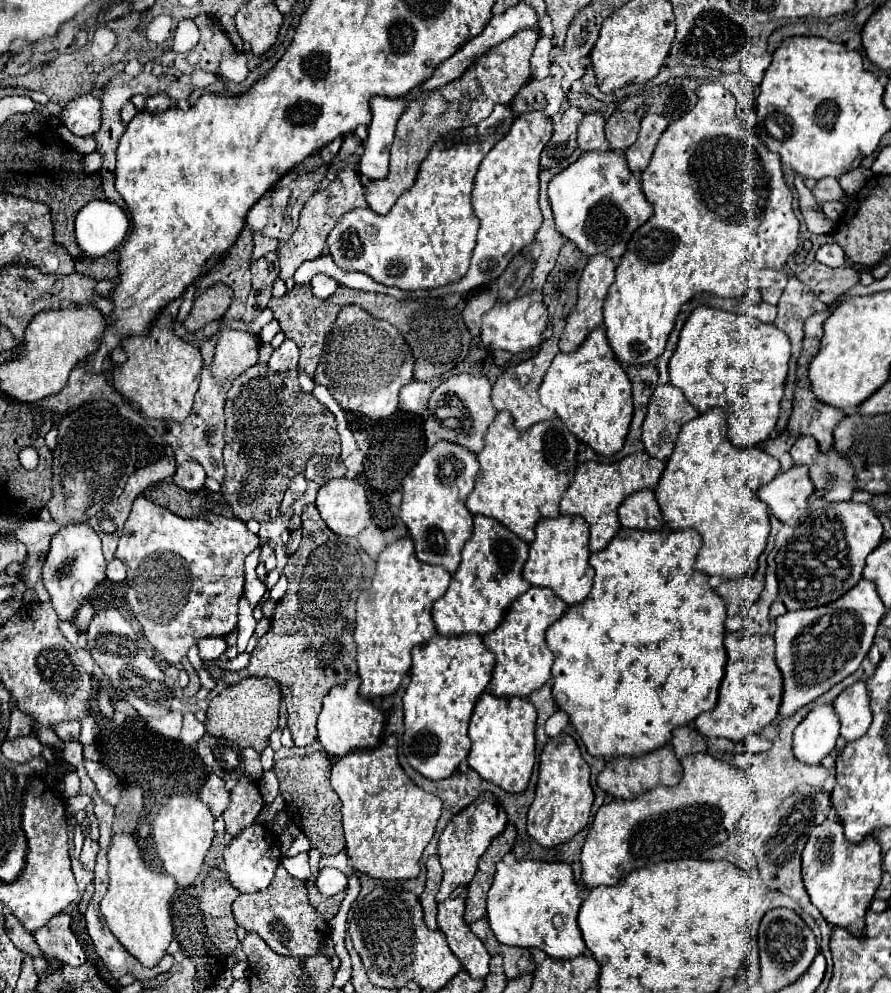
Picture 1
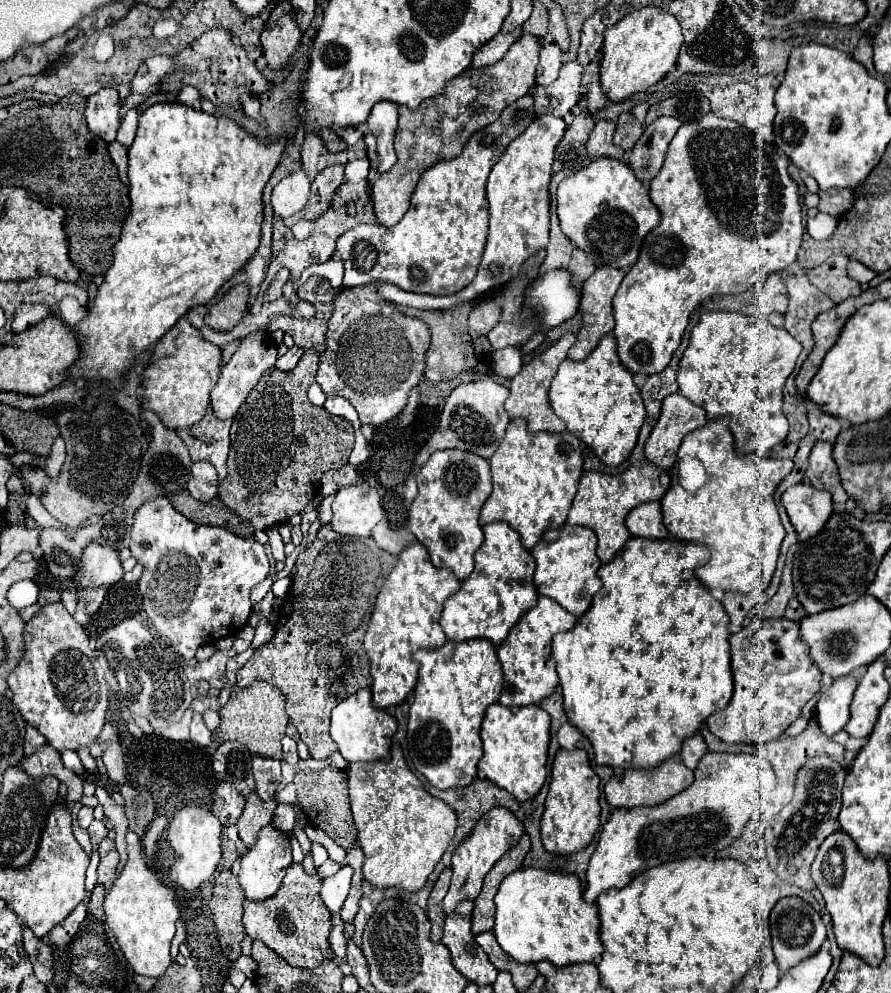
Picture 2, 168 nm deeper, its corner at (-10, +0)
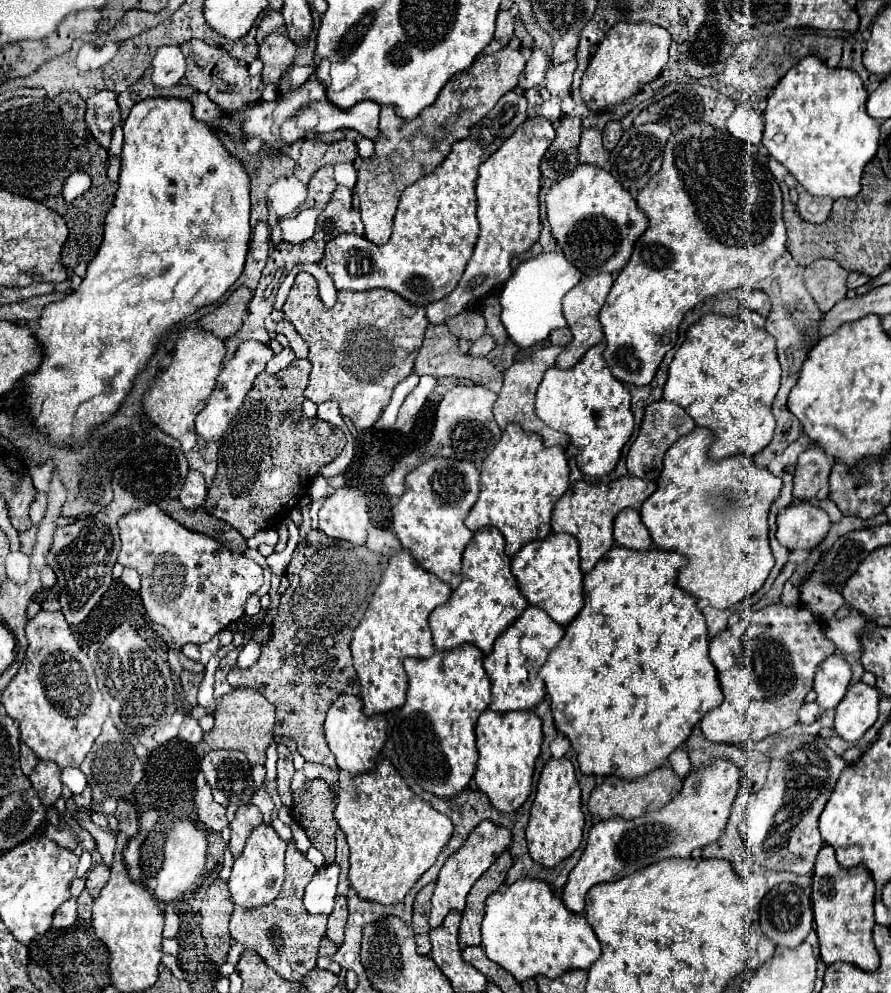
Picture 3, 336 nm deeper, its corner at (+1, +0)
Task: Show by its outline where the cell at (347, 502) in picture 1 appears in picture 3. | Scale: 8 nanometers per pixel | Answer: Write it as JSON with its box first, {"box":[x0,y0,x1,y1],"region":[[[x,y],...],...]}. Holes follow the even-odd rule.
{"box":[319,488,367,546],"region":[[[341,488],[325,500],[319,510],[319,530],[329,538],[363,546],[367,536],[367,498],[355,488]]]}

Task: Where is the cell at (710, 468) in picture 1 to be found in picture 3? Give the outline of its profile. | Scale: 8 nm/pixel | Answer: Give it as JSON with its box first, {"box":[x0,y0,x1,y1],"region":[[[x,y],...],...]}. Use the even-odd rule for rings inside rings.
{"box":[641,428,783,610],"region":[[[695,428],[667,450],[657,490],[643,502],[641,518],[659,550],[671,550],[687,556],[689,564],[679,574],[679,588],[697,600],[707,600],[713,608],[723,610],[757,592],[775,564],[767,538],[767,516],[771,504],[779,498],[783,480],[773,476],[767,468],[759,468],[753,458],[745,454],[735,454],[717,462],[709,460],[707,450],[713,440],[715,434],[709,428]]]}

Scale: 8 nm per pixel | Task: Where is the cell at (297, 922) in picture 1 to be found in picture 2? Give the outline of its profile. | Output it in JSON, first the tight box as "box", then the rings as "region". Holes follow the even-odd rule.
{"box":[244,864,334,968],"region":[[[292,864],[278,892],[266,900],[244,900],[244,928],[252,940],[262,940],[288,964],[298,968],[316,968],[324,960],[334,958],[328,944],[332,930],[332,914],[320,900],[322,878],[308,876],[302,864]]]}

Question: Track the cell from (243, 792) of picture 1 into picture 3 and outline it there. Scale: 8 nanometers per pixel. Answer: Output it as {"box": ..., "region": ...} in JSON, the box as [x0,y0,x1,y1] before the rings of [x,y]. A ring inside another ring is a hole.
{"box":[229,806,263,858],"region":[[[241,806],[235,814],[235,820],[231,822],[231,842],[229,842],[229,850],[233,854],[233,858],[241,856],[243,846],[249,838],[249,834],[253,832],[253,828],[257,828],[263,822],[263,816],[259,812],[257,806]]]}

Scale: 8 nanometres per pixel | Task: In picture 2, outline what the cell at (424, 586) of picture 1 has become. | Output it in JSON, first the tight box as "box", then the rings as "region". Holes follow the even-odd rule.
{"box":[364,542,460,708],"region":[[[420,542],[410,544],[398,554],[398,562],[376,598],[364,636],[364,650],[372,666],[372,702],[376,708],[400,704],[412,692],[420,668],[420,664],[414,660],[414,654],[420,648],[438,648],[446,642],[446,634],[438,620],[446,598],[458,588],[460,582],[456,580],[454,572],[436,568],[430,562],[428,550]]]}

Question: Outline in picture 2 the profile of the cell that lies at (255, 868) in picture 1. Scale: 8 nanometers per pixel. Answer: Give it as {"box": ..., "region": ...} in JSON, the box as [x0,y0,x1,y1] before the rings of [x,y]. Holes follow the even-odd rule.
{"box":[240,824,292,900],"region":[[[272,824],[264,826],[258,834],[256,844],[242,856],[240,860],[240,886],[246,894],[248,900],[266,900],[270,896],[276,894],[276,890],[282,884],[282,878],[286,876],[288,866],[292,864],[292,848],[290,848],[290,836],[286,836],[284,832],[278,832]]]}

